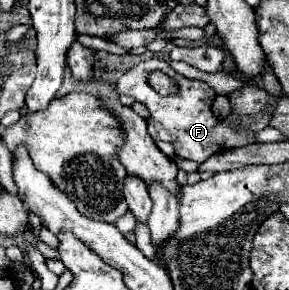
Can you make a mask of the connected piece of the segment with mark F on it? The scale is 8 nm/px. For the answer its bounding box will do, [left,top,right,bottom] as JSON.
[116,57,254,161]

